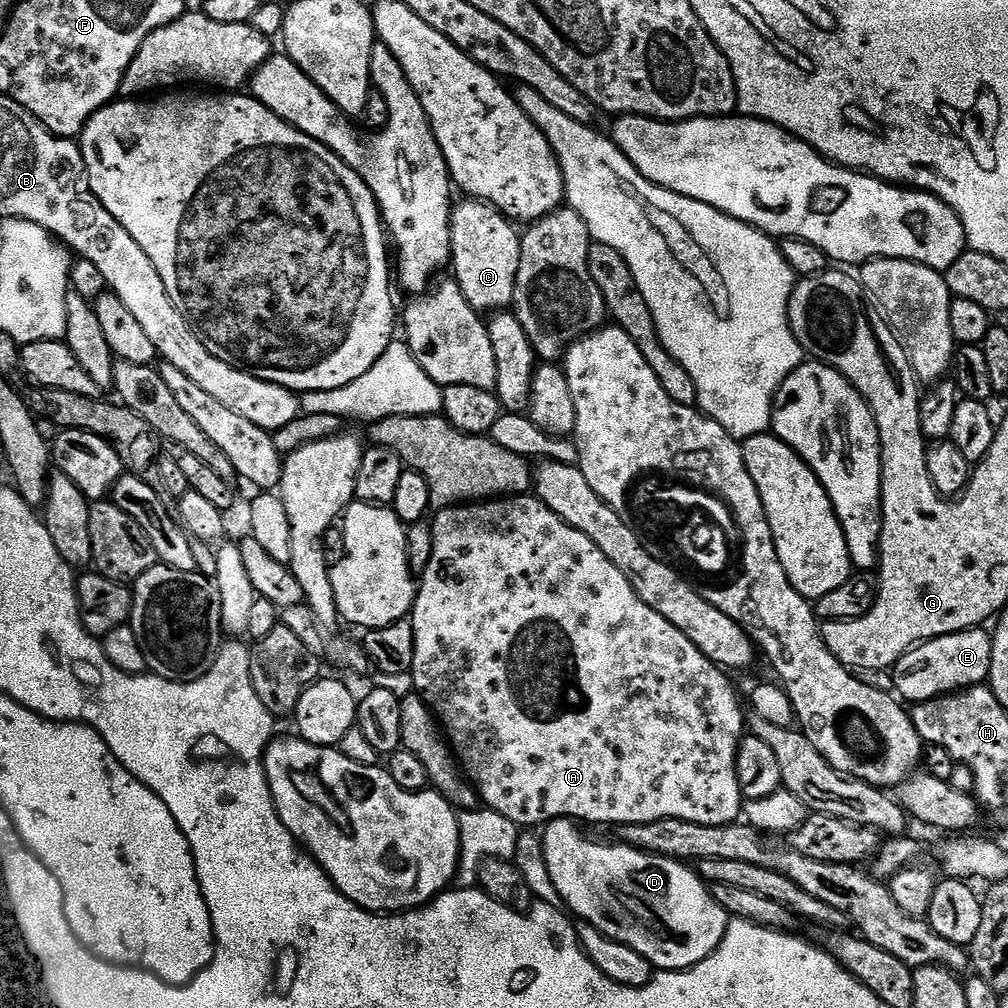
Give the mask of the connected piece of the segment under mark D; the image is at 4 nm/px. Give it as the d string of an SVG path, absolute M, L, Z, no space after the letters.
M550 820L542 828L550 881L564 899L564 908L573 917L593 924L611 940L630 946L630 950L638 950L642 958L652 963L653 969L665 972L683 972L685 968L692 968L720 945L728 929L728 911L712 897L711 887L692 888L694 872L688 869L691 867L685 861L674 860L670 856L655 856L619 842L595 844L576 828L579 827L570 820Z

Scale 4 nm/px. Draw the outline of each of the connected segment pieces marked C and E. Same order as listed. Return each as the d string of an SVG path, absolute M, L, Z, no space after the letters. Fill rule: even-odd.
M464 198L453 207L450 218L451 275L475 312L495 314L507 309L514 298L516 271L520 265L517 225L483 200Z
M983 627L968 628L964 632L955 632L949 636L939 636L933 640L925 640L916 645L911 652L900 657L900 661L890 669L895 695L909 705L921 704L939 696L946 696L949 692L963 692L965 688L983 685L992 674L992 636L984 633Z

